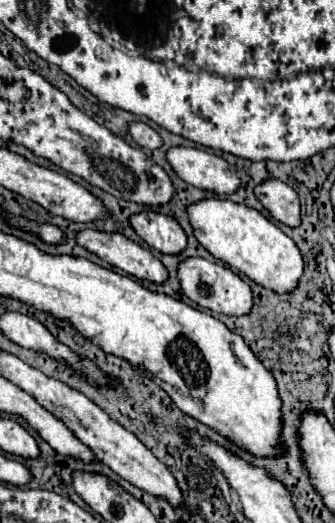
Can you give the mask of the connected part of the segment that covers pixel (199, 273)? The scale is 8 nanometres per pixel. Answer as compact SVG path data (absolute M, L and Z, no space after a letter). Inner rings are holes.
M188 257L178 263L178 281L186 297L198 303L204 309L224 313L224 315L246 315L252 309L252 291L250 287L226 265L206 261L202 257Z

